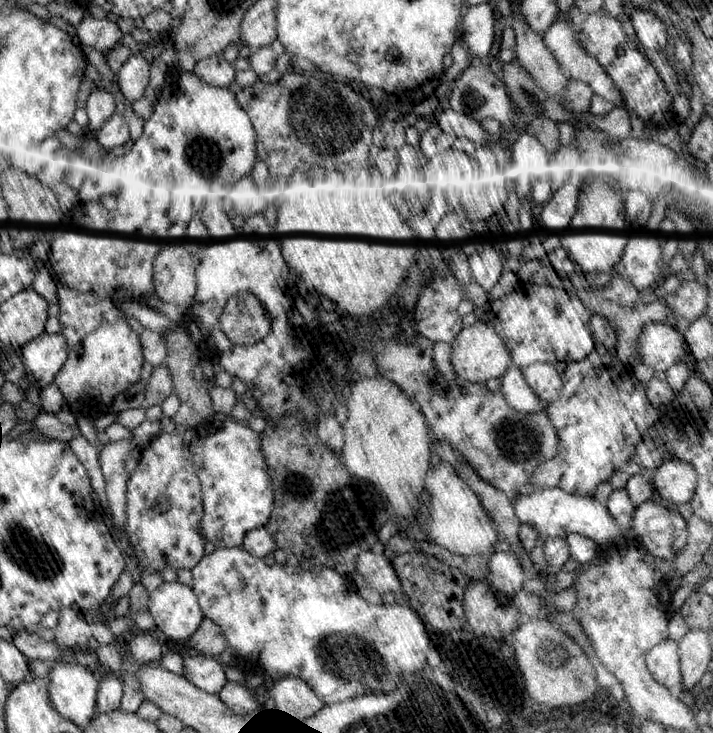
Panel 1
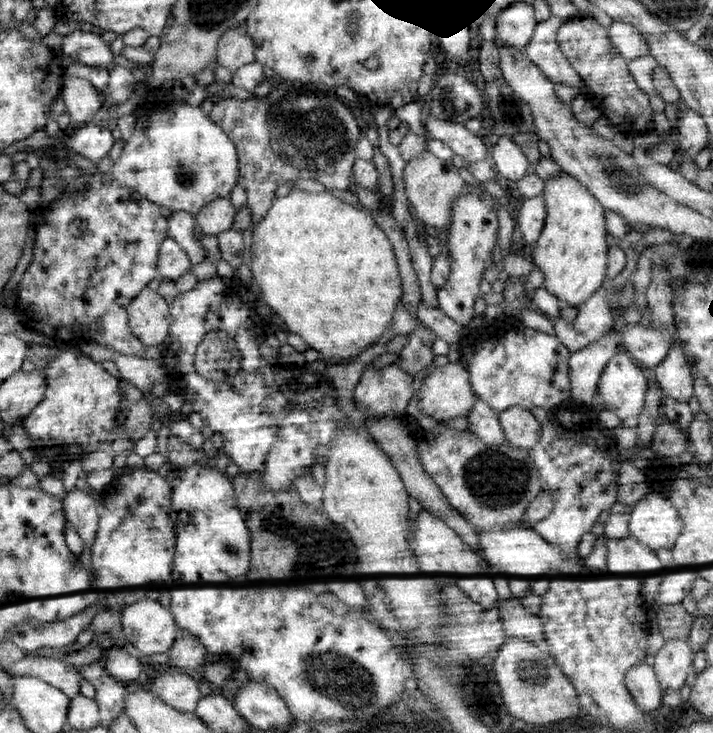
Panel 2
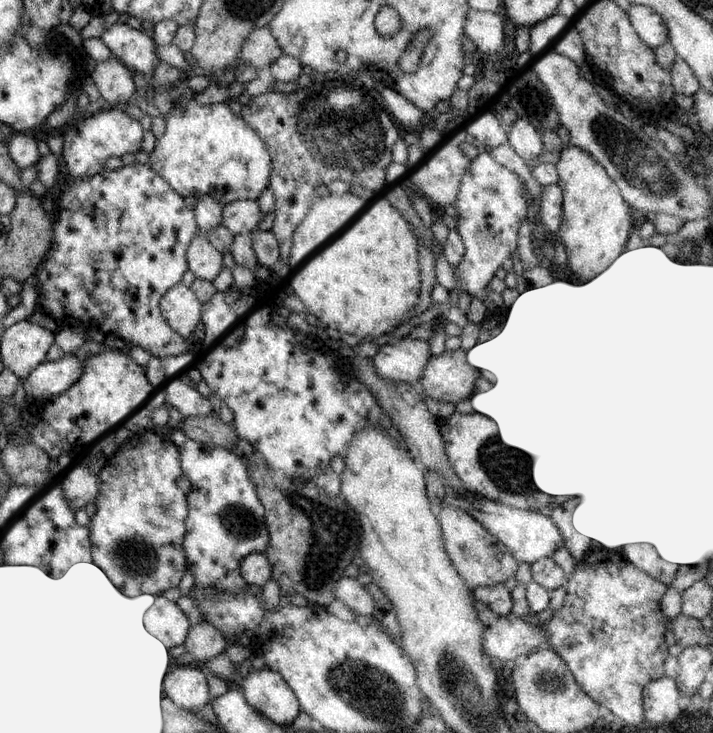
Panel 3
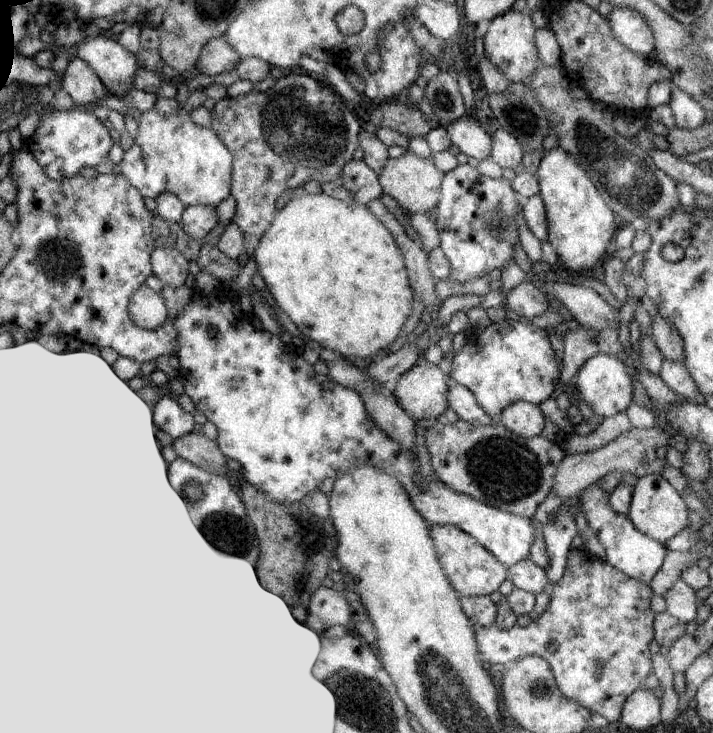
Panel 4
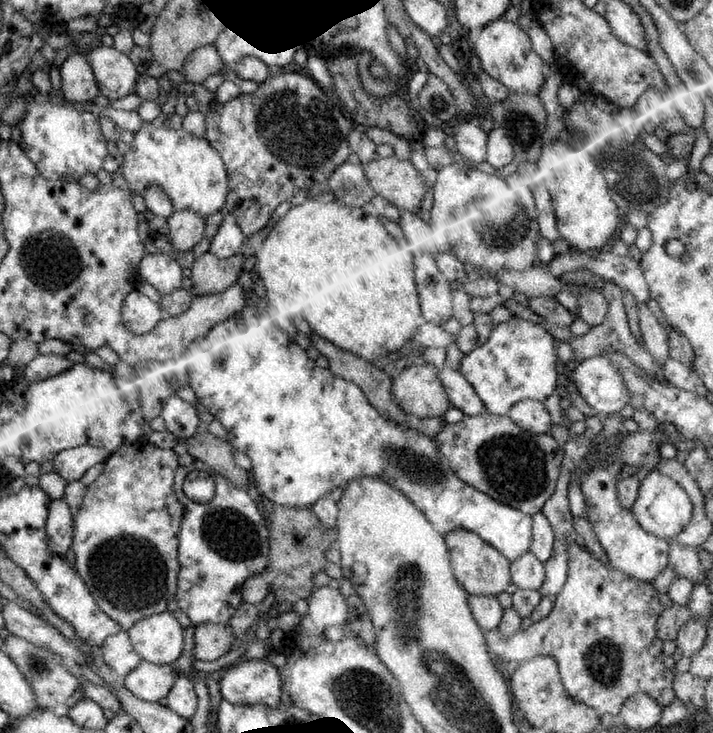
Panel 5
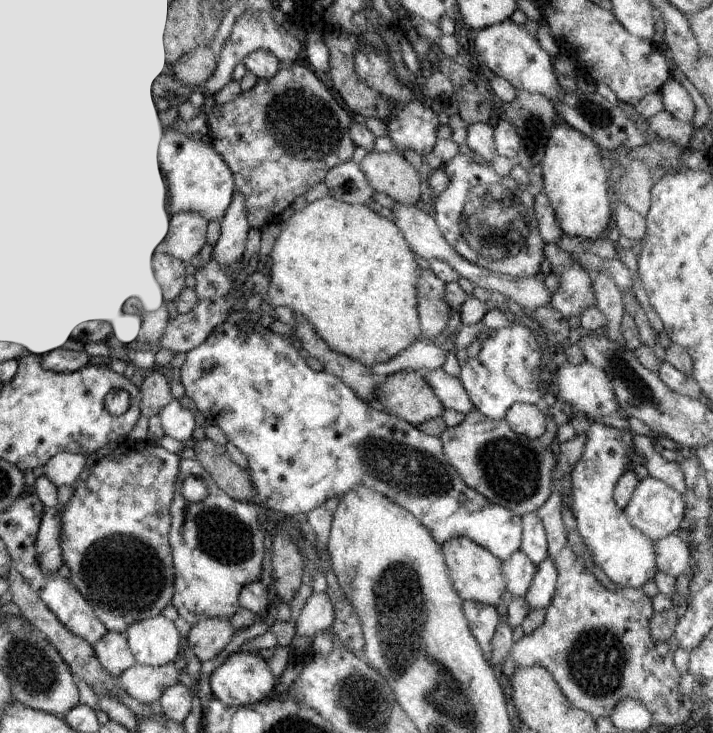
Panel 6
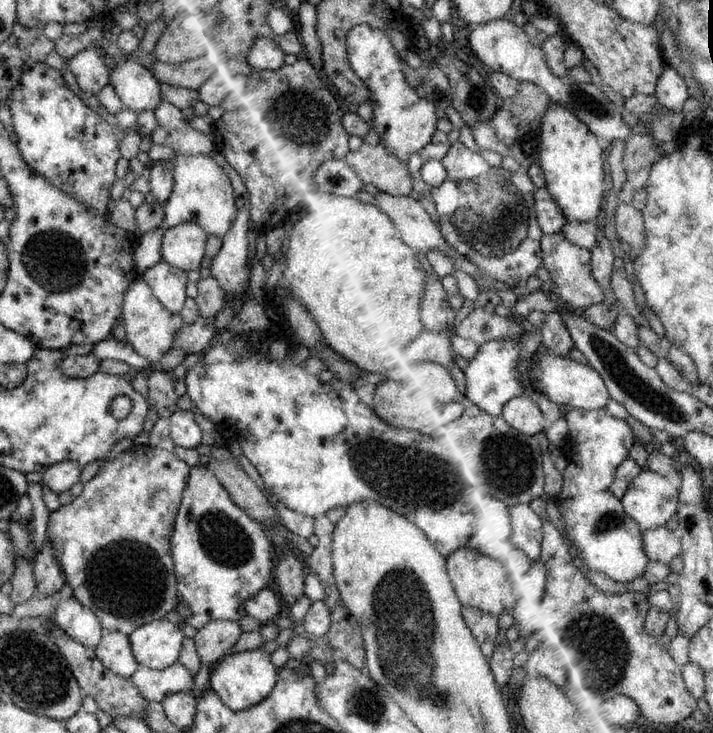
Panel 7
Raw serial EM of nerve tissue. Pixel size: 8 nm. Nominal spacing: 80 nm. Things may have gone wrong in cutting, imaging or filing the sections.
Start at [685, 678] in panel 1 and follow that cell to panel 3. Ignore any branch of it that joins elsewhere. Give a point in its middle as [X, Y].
[695, 664]

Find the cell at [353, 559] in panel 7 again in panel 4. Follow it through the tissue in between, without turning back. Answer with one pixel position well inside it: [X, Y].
[426, 643]

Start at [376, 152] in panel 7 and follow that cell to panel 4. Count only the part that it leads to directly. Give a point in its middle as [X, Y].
[417, 184]

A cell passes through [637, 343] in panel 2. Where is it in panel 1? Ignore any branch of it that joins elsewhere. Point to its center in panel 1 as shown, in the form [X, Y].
[690, 301]

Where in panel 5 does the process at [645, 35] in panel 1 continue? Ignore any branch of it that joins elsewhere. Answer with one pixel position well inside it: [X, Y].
[624, 22]

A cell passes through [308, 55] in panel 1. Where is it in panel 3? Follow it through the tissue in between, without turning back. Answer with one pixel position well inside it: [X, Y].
[331, 27]

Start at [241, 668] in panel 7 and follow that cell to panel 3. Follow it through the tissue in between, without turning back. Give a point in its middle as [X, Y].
[265, 690]

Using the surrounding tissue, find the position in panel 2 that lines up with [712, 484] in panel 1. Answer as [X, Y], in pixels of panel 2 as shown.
[689, 528]

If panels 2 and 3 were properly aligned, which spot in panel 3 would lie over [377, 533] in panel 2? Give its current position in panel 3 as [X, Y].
[392, 512]

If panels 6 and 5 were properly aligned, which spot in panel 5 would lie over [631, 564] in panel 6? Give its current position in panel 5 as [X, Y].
[636, 561]

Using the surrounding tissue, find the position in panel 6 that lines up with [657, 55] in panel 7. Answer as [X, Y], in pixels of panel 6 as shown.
[660, 61]

